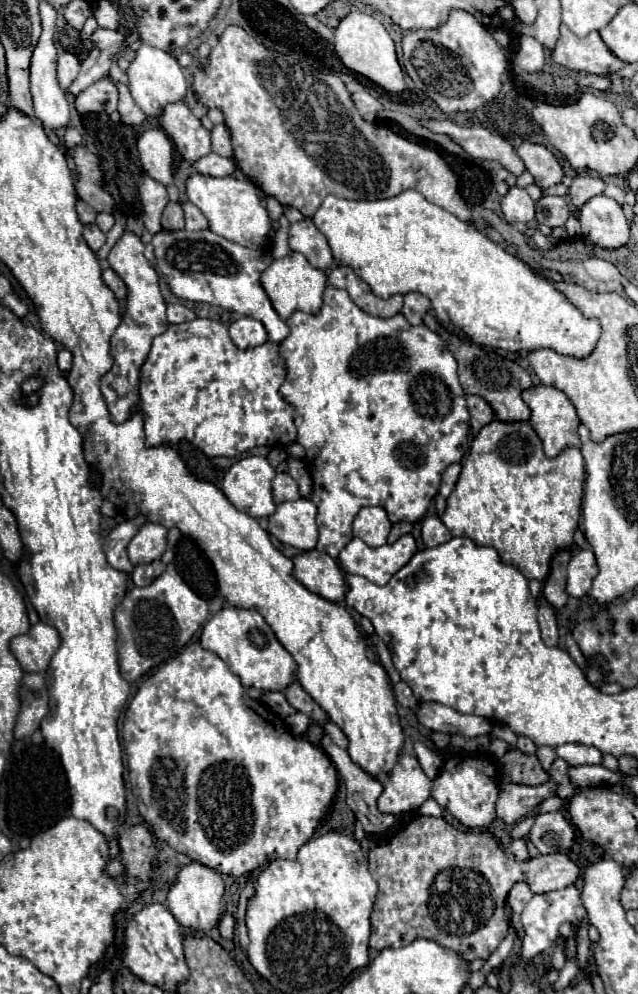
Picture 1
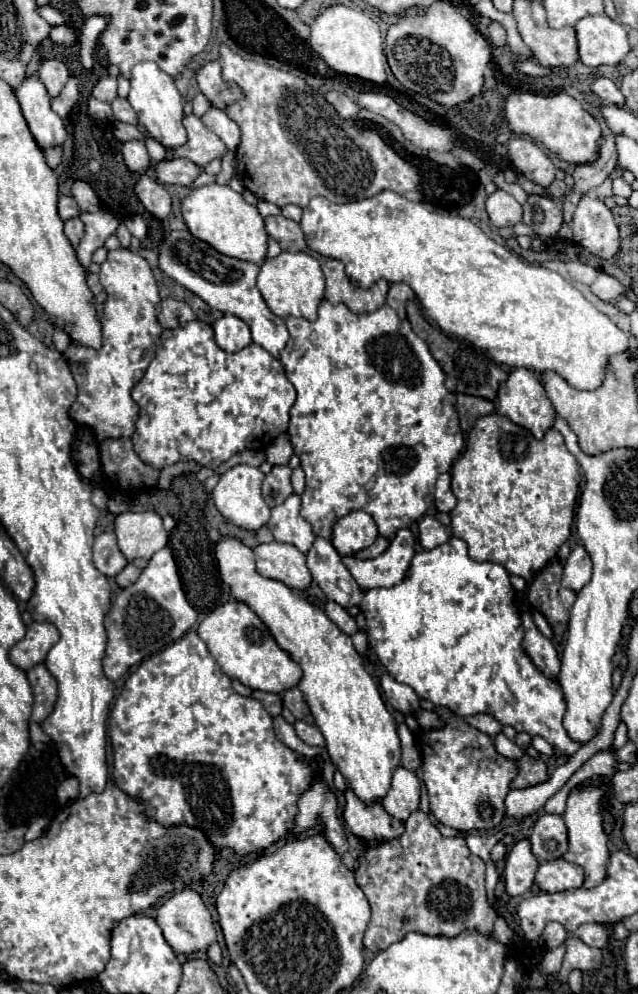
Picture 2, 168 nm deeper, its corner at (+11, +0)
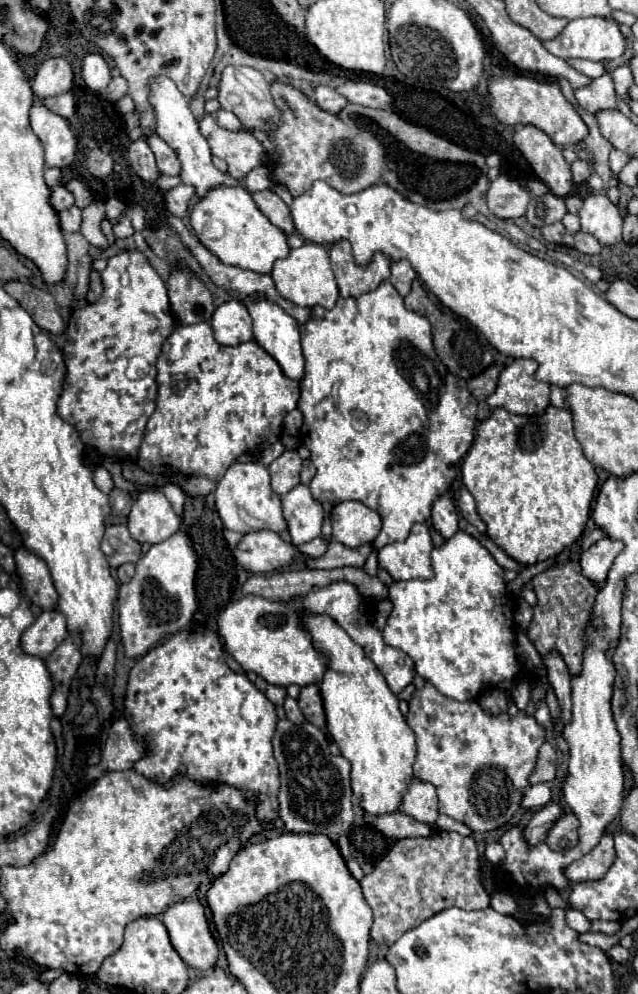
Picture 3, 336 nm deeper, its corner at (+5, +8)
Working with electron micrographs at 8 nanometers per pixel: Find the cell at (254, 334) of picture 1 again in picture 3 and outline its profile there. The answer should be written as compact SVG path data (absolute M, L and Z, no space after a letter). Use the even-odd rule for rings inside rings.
M233 299L217 307L211 319L213 335L221 345L239 345L253 339L251 315L241 301Z

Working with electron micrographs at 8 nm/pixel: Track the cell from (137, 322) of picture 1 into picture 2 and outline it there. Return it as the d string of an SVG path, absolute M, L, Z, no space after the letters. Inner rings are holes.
M125 247L109 251L107 259L101 263L99 279L107 291L105 309L101 315L103 347L95 351L95 349L71 345L63 353L63 357L69 361L71 373L79 389L79 395L73 407L69 409L69 415L77 423L85 423L93 427L97 441L103 441L107 437L133 435L139 407L131 399L131 389L141 379L147 365L151 363L163 327L157 321L157 315L161 311L157 281L153 277L149 263L141 255L135 255ZM133 349L143 351L143 357L137 363L133 363L129 357ZM81 361L85 363L83 367L79 367Z

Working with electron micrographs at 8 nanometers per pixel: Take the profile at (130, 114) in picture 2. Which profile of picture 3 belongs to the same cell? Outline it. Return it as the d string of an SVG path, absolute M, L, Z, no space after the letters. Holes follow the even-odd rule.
M151 135L147 141L149 141L151 151L155 153L159 173L165 173L165 175L179 175L181 167L179 167L179 159L177 159L175 151L171 151L171 147L167 147L167 143L165 143L163 139L159 139L159 135Z

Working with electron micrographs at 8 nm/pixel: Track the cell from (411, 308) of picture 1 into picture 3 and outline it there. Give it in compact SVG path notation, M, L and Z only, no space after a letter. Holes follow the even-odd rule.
M407 259L391 261L391 277L389 277L389 281L399 291L401 297L405 297L411 291L413 279L415 279L415 271L413 271L413 267L411 267L411 263Z

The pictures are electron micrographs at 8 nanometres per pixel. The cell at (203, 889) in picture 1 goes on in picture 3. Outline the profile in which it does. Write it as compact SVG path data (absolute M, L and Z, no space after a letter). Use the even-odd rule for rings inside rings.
M179 901L171 905L163 915L161 915L163 925L169 931L171 945L179 953L179 957L193 969L207 971L215 965L217 961L217 943L209 931L209 921L205 917L205 907L199 901Z

